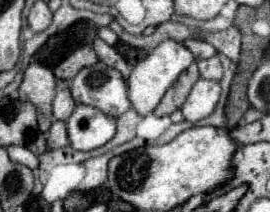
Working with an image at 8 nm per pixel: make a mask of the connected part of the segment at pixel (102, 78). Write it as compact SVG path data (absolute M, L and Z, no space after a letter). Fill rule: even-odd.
M102 62L82 68L70 82L76 104L88 104L100 108L104 114L118 118L130 108L128 86L116 68Z

